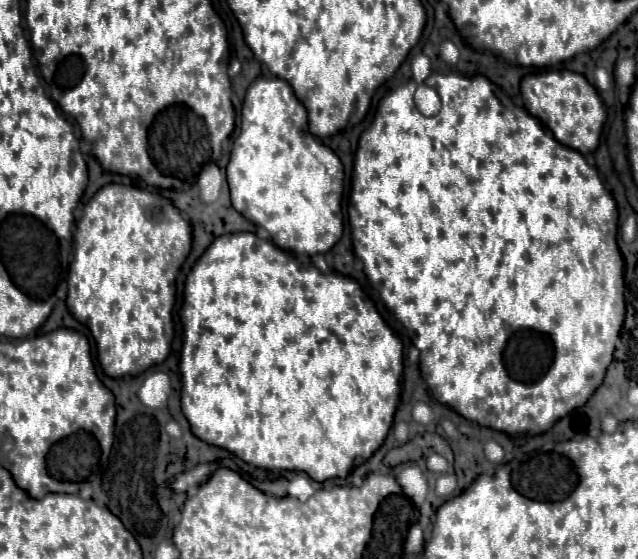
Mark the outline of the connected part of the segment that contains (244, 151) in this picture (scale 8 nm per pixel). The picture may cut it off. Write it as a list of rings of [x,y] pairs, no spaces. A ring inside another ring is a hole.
[[[260,77],[246,91],[246,111],[242,103],[242,131],[234,141],[226,179],[230,187],[232,207],[254,225],[262,225],[274,245],[296,255],[316,255],[332,249],[342,235],[342,181],[344,169],[336,153],[324,147],[306,131],[308,117],[290,85],[278,77]]]

